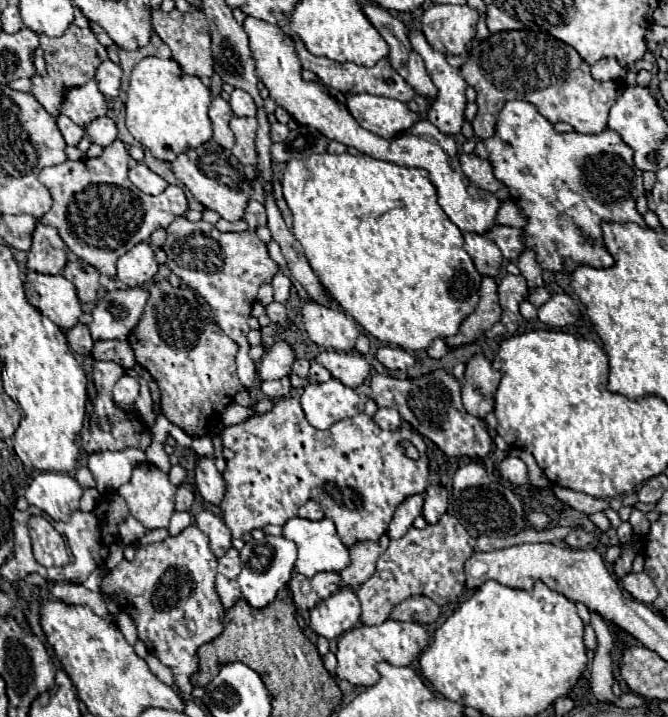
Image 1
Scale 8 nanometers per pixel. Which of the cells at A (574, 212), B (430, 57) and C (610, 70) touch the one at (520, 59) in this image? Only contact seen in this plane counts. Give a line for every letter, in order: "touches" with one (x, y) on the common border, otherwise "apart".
A: touches (524, 101)
B: touches (463, 77)
C: touches (602, 80)

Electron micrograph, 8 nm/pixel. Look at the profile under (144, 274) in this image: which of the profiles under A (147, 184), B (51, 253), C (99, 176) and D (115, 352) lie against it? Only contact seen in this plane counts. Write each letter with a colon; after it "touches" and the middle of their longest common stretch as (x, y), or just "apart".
A: apart
B: apart
C: touches (127, 251)
D: apart

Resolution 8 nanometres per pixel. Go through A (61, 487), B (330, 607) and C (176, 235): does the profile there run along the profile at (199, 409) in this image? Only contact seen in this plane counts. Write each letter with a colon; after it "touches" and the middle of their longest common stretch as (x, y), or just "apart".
A: apart
B: apart
C: touches (222, 331)

